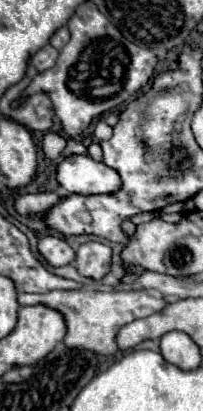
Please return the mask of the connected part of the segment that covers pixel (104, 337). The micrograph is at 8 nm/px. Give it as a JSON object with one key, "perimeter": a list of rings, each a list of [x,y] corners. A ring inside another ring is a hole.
{"perimeter":[[[54,290],[48,294],[18,294],[20,306],[28,304],[46,304],[60,310],[64,314],[68,332],[64,338],[64,344],[70,348],[86,348],[96,354],[116,354],[116,334],[122,326],[152,316],[168,306],[164,298],[156,298],[148,294],[146,290]]]}

